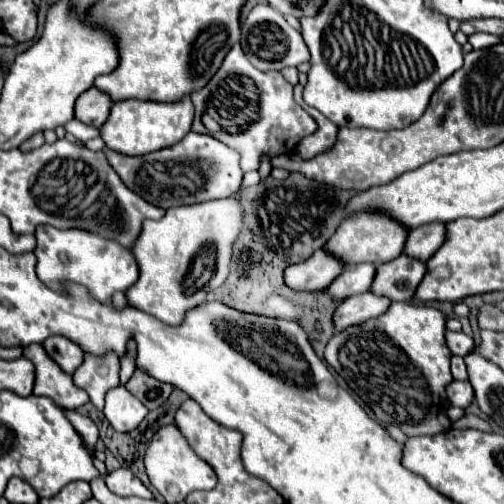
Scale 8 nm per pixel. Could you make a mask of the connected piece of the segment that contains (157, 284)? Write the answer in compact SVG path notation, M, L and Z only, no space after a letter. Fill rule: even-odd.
M237 193L237 195L229 197L229 199L213 199L213 201L205 201L205 203L197 203L197 205L189 205L189 207L175 207L175 209L165 211L165 215L163 215L161 219L143 223L141 235L137 237L137 243L133 245L133 253L135 253L137 263L139 263L139 279L137 279L137 283L135 283L133 287L129 287L129 289L127 289L127 303L129 303L129 305L133 305L133 307L137 307L137 309L141 309L141 311L145 311L145 313L149 313L149 315L153 315L153 317L157 317L157 319L159 319L159 321L163 321L163 323L179 325L179 323L183 321L183 317L185 317L185 311L187 311L187 309L191 309L191 307L195 307L195 305L199 305L199 303L203 303L203 301L205 301L205 293L207 293L207 291L211 291L211 289L215 289L215 287L219 287L219 285L223 283L223 279L227 277L227 271L229 271L227 263L229 263L229 257L231 257L231 255L229 255L229 245L233 245L233 243L237 241L237 235L241 233L241 227L243 227L243 217L245 217L245 213L243 213L243 205L241 205L239 193ZM203 245L209 245L209 247L217 253L217 269L215 269L215 275L213 275L213 287L211 287L211 289L209 289L209 287L203 287L203 289L201 289L201 291L197 291L195 295L189 295L189 297L187 297L187 295L185 295L183 281L185 281L185 277L187 277L187 273L189 273L189 269L191 269L191 263L193 263L195 255L201 251L201 247L203 247Z

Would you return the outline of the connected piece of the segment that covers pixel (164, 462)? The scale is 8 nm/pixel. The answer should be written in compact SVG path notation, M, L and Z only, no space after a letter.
M173 425L161 427L153 435L145 451L145 471L151 485L163 495L167 503L181 503L187 497L187 493L199 491L199 489L213 489L217 483L215 471L203 459L197 459L195 451L187 445L185 437Z

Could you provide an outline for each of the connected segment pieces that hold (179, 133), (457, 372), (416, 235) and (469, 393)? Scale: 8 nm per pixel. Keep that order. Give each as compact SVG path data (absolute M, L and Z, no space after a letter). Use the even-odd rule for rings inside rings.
M189 95L185 99L179 99L177 103L125 99L113 103L111 115L101 127L101 137L113 151L121 151L125 155L145 155L149 151L157 151L179 143L191 131L191 123L193 123L193 103Z
M457 355L451 357L451 373L455 379L467 379L467 369L465 369L463 357L457 357Z
M429 223L425 227L415 227L409 231L407 243L405 243L405 253L409 257L427 261L437 247L445 241L445 223Z
M451 381L447 385L447 397L449 397L451 405L465 409L473 401L473 387L469 381Z

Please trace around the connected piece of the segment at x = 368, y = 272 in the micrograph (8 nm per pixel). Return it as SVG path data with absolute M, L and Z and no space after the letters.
M361 263L355 267L349 267L351 271L343 271L331 285L329 285L329 293L337 299L347 299L349 295L357 295L357 293L365 293L369 291L371 283L373 283L373 275L377 271L377 267L373 263Z

